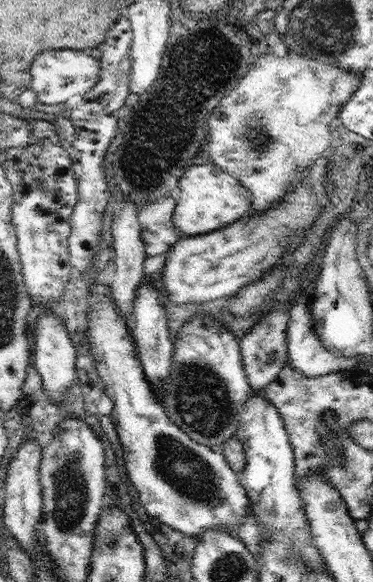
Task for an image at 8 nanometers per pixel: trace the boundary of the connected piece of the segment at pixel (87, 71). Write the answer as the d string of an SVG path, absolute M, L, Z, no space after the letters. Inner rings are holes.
M60 49L60 51L44 51L34 59L31 67L29 89L36 91L42 104L54 105L64 103L74 95L84 95L98 83L100 77L100 60L94 59L89 50Z

